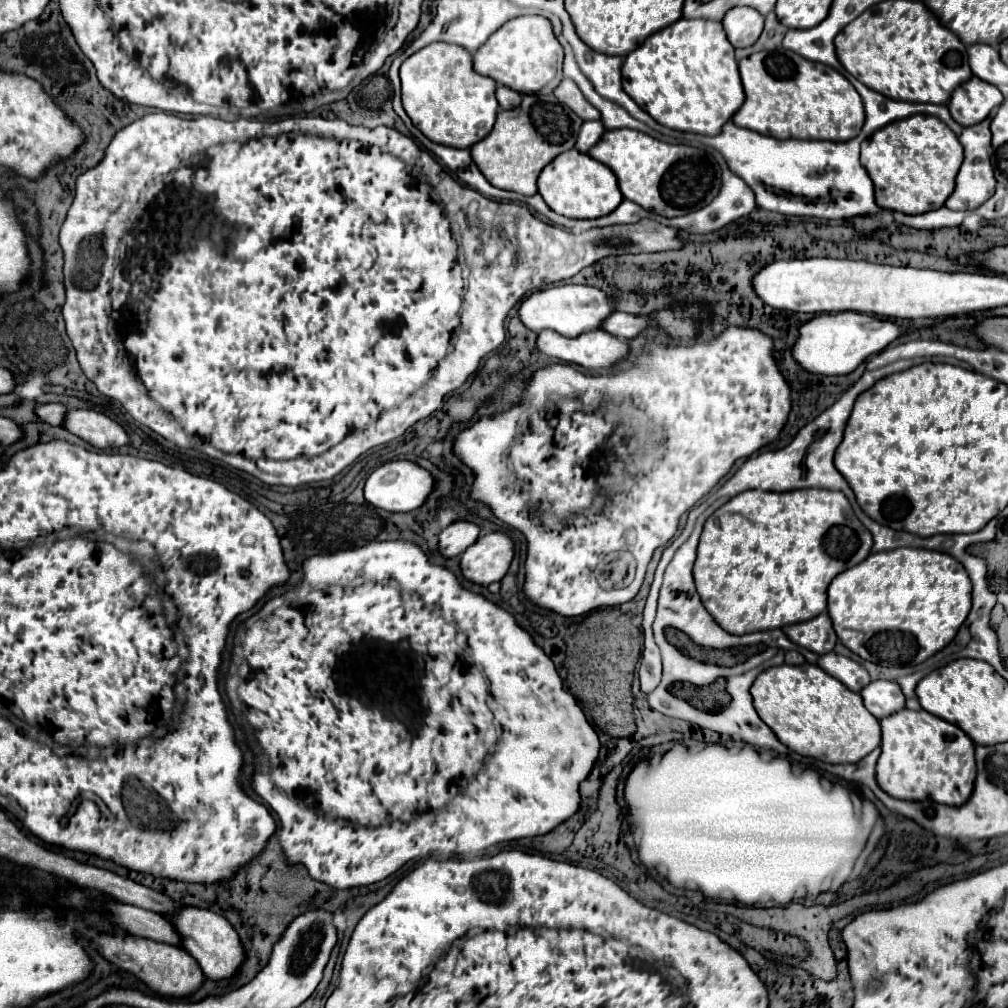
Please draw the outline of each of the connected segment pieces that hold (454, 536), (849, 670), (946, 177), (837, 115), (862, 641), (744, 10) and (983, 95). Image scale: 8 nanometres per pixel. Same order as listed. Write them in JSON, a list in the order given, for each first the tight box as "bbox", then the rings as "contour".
[{"bbox":[438,522,480,558],"contour":[[[452,522],[438,536],[438,550],[444,558],[460,556],[468,546],[478,540],[480,528],[470,522]]]},{"bbox":[818,652,870,692],"contour":[[[836,652],[822,654],[818,658],[818,666],[824,672],[828,672],[830,676],[838,678],[842,684],[846,684],[854,692],[860,692],[870,682],[868,672],[858,662],[854,662],[854,660],[846,658],[846,656],[840,656]]]},{"bbox":[862,114,962,214],"contour":[[[916,114],[896,120],[862,142],[862,166],[874,182],[876,204],[904,214],[924,214],[942,208],[954,192],[954,178],[962,164],[962,144],[936,116]]]},{"bbox":[732,48,864,142],"contour":[[[776,48],[772,52],[756,52],[748,58],[742,58],[738,62],[738,66],[740,66],[738,70],[740,70],[740,78],[744,84],[744,92],[746,92],[746,102],[732,116],[732,122],[736,126],[756,130],[764,136],[772,136],[772,138],[780,138],[780,140],[800,138],[800,140],[842,142],[842,140],[852,140],[860,134],[860,130],[864,126],[864,106],[862,106],[860,94],[834,68],[806,60],[786,48]]]},{"bbox":[828,548,972,664],"contour":[[[896,548],[874,552],[864,562],[838,574],[828,586],[828,616],[842,644],[862,660],[880,664],[922,664],[940,652],[966,620],[972,604],[972,584],[964,566],[950,554],[924,548]]]},{"bbox":[722,6,764,48],"contour":[[[734,6],[734,10],[726,12],[722,26],[734,48],[748,48],[762,34],[764,16],[750,6]]]},{"bbox":[948,76,1004,126],"contour":[[[972,76],[968,82],[958,86],[958,90],[954,90],[948,108],[960,126],[972,126],[982,122],[992,108],[1002,104],[1002,100],[1004,96],[996,86]]]}]

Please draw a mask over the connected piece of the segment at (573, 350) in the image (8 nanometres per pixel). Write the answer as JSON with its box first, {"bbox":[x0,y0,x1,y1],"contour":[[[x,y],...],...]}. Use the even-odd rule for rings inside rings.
{"bbox":[536,330,628,370],"contour":[[[542,330],[538,332],[536,346],[546,356],[584,366],[588,370],[608,368],[612,362],[622,360],[628,354],[628,346],[624,342],[602,330],[592,330],[578,338],[566,338],[558,332]]]}

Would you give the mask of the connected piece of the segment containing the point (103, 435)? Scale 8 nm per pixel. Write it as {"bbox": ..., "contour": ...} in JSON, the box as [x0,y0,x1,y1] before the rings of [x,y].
{"bbox":[62,408,128,448],"contour":[[[70,408],[66,410],[66,420],[62,426],[96,448],[128,444],[128,434],[122,430],[122,426],[96,410]]]}

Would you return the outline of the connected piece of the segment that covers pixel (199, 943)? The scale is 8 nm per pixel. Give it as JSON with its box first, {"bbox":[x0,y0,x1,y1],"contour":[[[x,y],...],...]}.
{"bbox":[168,906,244,980],"contour":[[[182,906],[182,914],[178,914],[178,918],[168,918],[168,922],[174,924],[176,930],[180,930],[182,948],[200,964],[206,978],[222,980],[236,974],[236,970],[244,960],[244,950],[236,930],[224,916],[206,908]]]}

